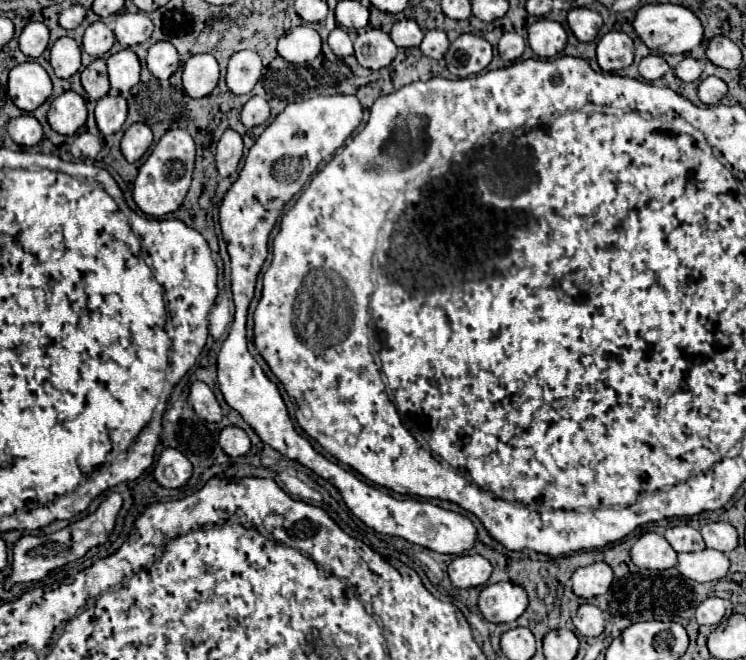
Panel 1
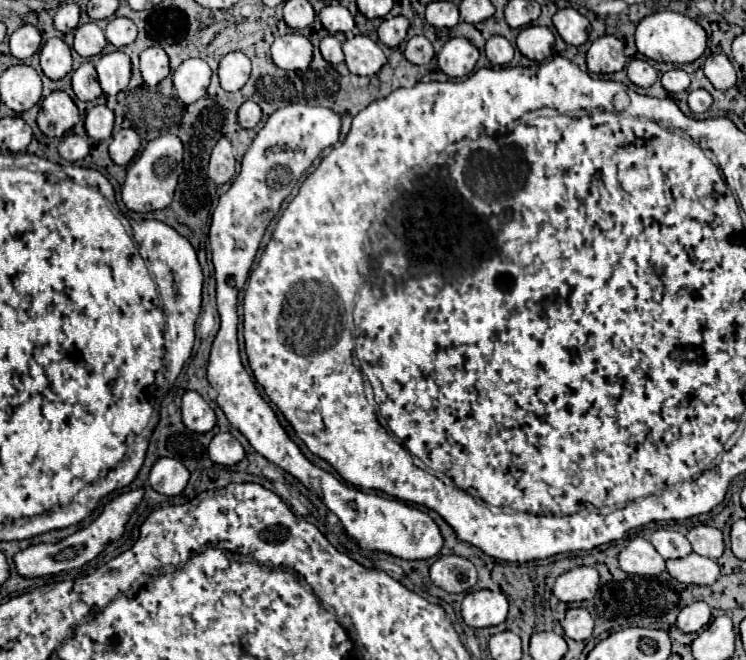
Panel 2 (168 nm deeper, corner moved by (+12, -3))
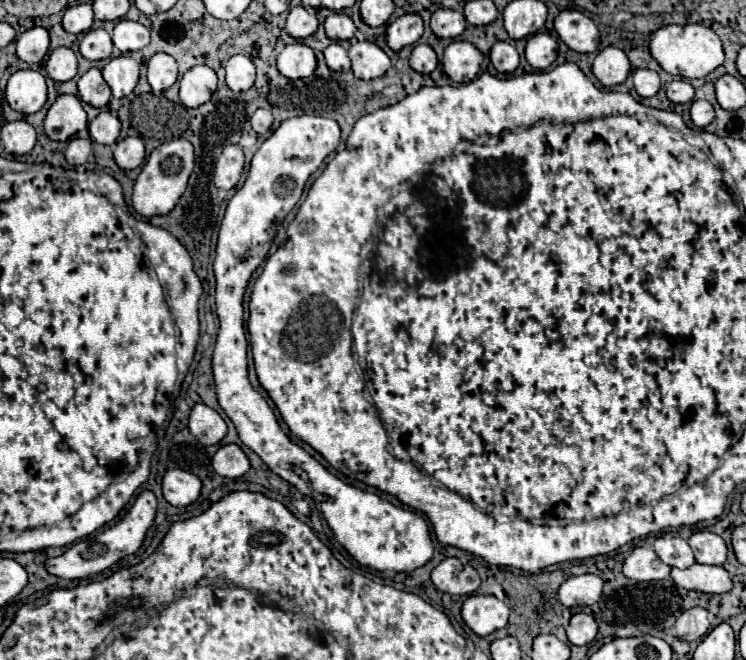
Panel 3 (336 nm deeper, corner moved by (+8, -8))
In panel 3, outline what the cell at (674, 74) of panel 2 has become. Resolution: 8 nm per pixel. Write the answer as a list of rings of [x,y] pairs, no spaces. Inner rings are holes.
[[[674,80],[666,86],[666,96],[670,102],[674,104],[684,104],[684,102],[692,102],[694,100],[694,88],[690,82],[686,80]]]

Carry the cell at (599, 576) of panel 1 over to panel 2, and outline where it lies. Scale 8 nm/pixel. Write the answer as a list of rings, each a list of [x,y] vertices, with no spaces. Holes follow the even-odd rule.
[[[576,567],[562,573],[554,583],[554,595],[564,601],[584,601],[592,599],[598,589],[598,571],[594,567]]]

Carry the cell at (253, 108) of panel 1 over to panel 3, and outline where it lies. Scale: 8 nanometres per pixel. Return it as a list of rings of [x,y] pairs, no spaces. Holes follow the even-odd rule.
[[[260,108],[260,110],[256,110],[256,112],[252,114],[250,122],[252,122],[252,128],[254,128],[258,134],[266,134],[266,132],[270,130],[270,126],[272,126],[272,112]]]

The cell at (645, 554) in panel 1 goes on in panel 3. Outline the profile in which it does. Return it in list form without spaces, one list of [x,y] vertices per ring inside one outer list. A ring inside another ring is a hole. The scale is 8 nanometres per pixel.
[[[634,548],[624,560],[624,576],[636,582],[664,580],[670,576],[670,566],[666,566],[652,548]]]

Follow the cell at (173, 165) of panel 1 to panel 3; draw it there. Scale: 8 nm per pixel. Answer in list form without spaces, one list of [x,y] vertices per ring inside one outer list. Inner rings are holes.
[[[178,138],[172,142],[164,142],[160,148],[156,148],[150,154],[148,162],[144,164],[140,176],[134,184],[132,204],[134,204],[136,212],[146,218],[156,216],[156,214],[168,214],[176,206],[180,196],[184,194],[192,168],[194,168],[194,148],[188,140]]]

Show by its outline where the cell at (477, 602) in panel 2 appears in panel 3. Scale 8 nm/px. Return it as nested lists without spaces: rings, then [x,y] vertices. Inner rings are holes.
[[[468,596],[462,604],[462,620],[478,636],[488,636],[508,624],[508,606],[496,596]]]

